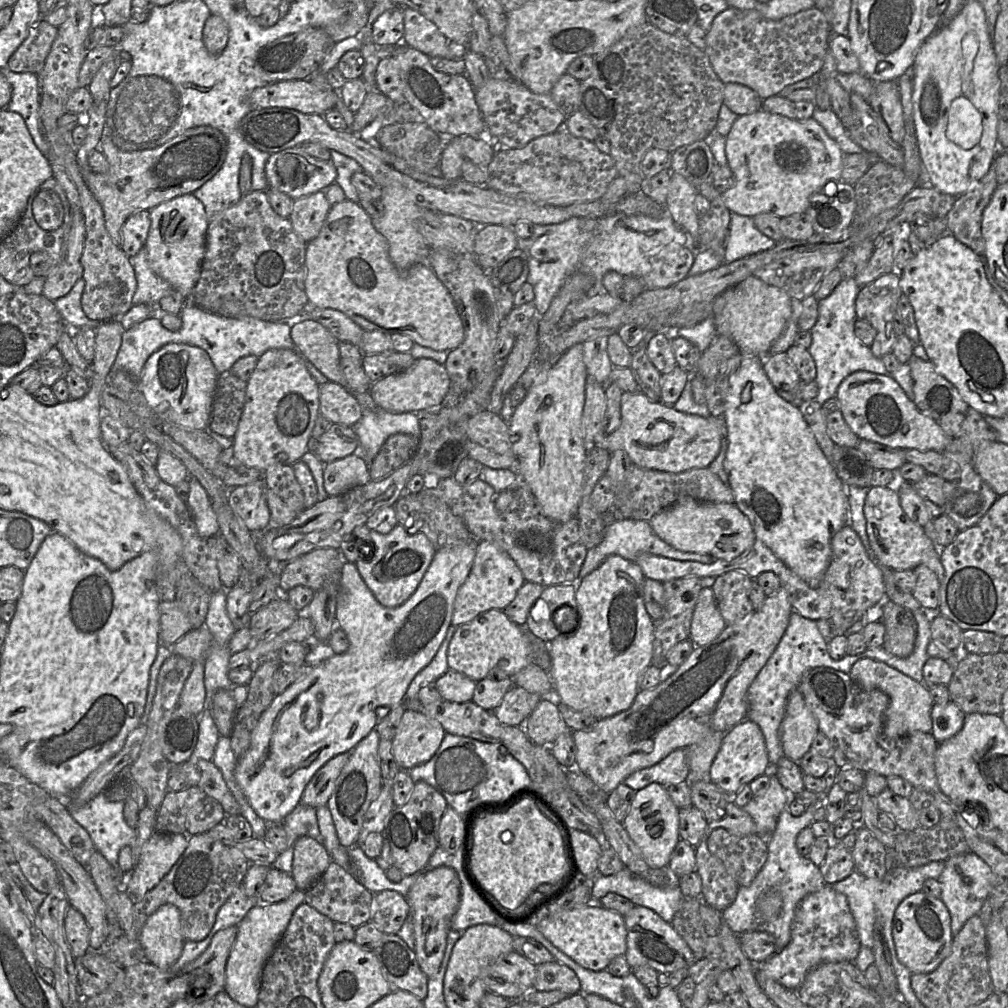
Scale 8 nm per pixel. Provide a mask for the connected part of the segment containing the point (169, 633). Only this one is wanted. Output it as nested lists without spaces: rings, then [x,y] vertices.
[[[176,600],[161,601],[159,603],[159,639],[173,645],[186,633],[191,631],[191,624],[187,615],[180,608]]]

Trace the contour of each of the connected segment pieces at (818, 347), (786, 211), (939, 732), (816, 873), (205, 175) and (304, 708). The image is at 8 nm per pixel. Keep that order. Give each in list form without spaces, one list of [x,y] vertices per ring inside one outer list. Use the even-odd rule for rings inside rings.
[[[853,278],[842,279],[829,296],[818,301],[818,319],[810,330],[812,343],[807,350],[816,365],[815,381],[818,385],[818,394],[815,400],[820,405],[835,397],[840,383],[853,372],[868,371],[889,375],[882,359],[875,357],[870,347],[865,346],[855,336],[855,301],[859,291],[860,287]]]
[[[760,109],[736,118],[726,136],[725,155],[735,178],[734,186],[720,194],[729,211],[748,217],[770,213],[782,218],[806,212],[813,194],[822,191],[830,181],[841,180],[844,153],[812,117],[798,121]]]
[[[952,700],[946,704],[934,703],[931,709],[932,731],[938,743],[954,737],[964,725],[966,714]]]
[[[824,801],[807,806],[806,811],[798,817],[793,816],[788,808],[780,814],[775,831],[767,838],[768,859],[764,867],[749,886],[739,888],[736,900],[722,912],[724,922],[735,934],[749,931],[770,933],[775,938],[777,951],[782,950],[790,942],[791,924],[796,908],[806,896],[819,891],[826,885],[820,867],[816,866],[809,858],[802,856],[796,847],[797,836],[804,828],[815,822],[814,813],[820,806],[825,806]]]
[[[198,126],[187,129],[181,135],[154,149],[125,151],[118,148],[111,139],[104,136],[100,138],[99,149],[104,153],[109,162],[109,171],[107,173],[92,171],[82,176],[86,186],[103,209],[106,231],[114,244],[120,247],[121,227],[130,215],[139,210],[150,211],[162,202],[183,194],[193,193],[200,188],[223,165],[228,143],[220,130],[211,126]]]
[[[474,540],[471,543],[451,545],[436,551],[415,592],[403,604],[392,608],[385,607],[379,603],[361,577],[355,563],[344,562],[337,597],[336,626],[340,627],[345,632],[349,641],[348,650],[343,654],[334,654],[332,657],[319,663],[307,676],[293,683],[282,694],[274,698],[270,706],[263,712],[254,728],[248,750],[236,764],[236,781],[248,799],[251,807],[264,821],[268,824],[281,824],[285,817],[301,803],[301,798],[307,784],[321,767],[336,755],[352,751],[362,739],[376,728],[377,724],[386,715],[384,714],[386,707],[395,708],[399,704],[404,704],[406,692],[410,683],[420,671],[430,664],[445,639],[447,630],[451,625],[457,591],[469,575],[478,542],[479,541]]]

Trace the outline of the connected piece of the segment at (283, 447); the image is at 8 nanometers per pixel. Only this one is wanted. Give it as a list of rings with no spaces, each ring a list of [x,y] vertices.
[[[269,349],[258,357],[247,381],[243,412],[232,440],[232,454],[244,466],[262,472],[274,464],[292,466],[309,451],[308,442],[319,414],[319,384],[308,372],[305,359],[296,349]]]

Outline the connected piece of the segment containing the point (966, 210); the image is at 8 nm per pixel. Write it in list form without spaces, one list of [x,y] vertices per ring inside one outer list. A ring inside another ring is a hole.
[[[993,162],[984,177],[968,192],[956,198],[945,217],[947,233],[981,257],[985,256],[985,241],[981,232],[982,214],[997,186]]]

